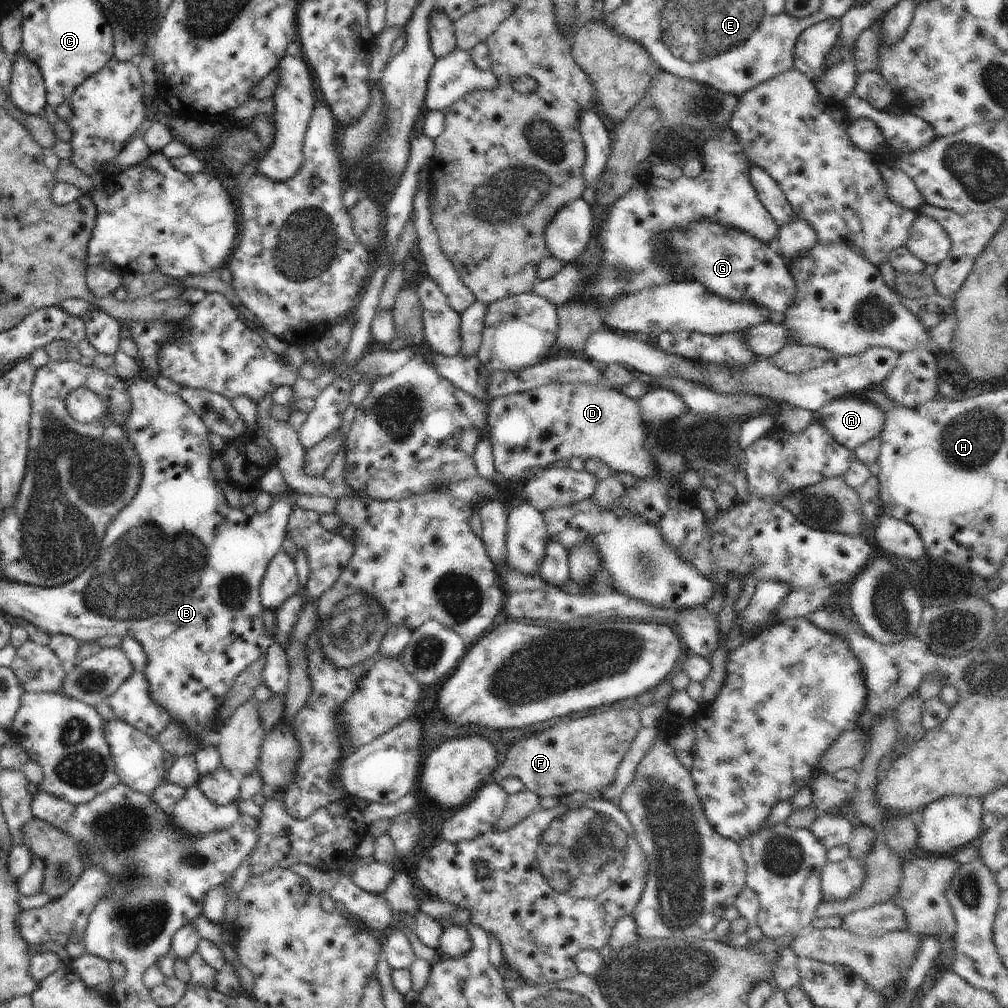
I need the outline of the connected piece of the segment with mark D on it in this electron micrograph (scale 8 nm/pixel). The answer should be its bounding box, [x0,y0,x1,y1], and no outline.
[487,382,657,480]

